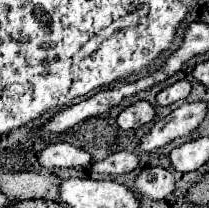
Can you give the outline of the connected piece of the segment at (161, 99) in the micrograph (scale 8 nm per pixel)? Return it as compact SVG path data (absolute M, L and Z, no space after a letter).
M179 80L179 82L163 88L161 92L157 92L155 100L157 100L157 104L161 104L161 106L169 106L169 104L173 104L173 102L177 102L177 100L187 98L189 92L191 92L191 84L189 84L187 80Z

